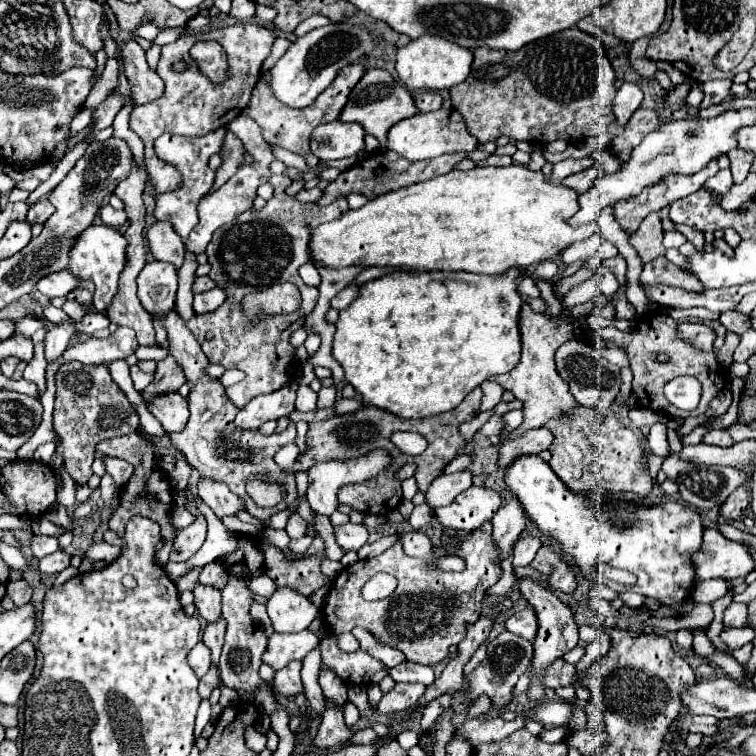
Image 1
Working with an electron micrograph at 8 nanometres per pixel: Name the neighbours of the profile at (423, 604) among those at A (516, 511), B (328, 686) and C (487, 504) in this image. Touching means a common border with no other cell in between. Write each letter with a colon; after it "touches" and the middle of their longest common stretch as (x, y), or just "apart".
A: touches (494, 545)
B: touches (335, 673)
C: touches (479, 526)

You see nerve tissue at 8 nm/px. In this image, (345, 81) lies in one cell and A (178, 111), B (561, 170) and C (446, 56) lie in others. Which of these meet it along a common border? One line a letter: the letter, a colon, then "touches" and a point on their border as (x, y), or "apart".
A: touches (251, 92)
B: apart
C: apart

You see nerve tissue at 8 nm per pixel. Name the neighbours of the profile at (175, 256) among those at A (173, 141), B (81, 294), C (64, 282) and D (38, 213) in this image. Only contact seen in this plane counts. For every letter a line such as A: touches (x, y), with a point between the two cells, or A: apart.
A: touches (173, 228)
B: apart
C: apart
D: apart

